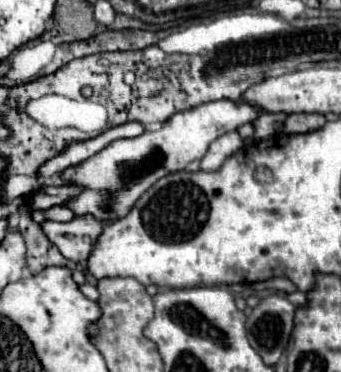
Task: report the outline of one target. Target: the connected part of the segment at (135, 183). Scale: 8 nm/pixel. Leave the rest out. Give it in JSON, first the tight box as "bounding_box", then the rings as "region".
{"bounding_box":[59,101,261,221],"region":[[[213,101],[201,103],[195,109],[185,109],[173,113],[157,131],[145,131],[139,137],[117,139],[103,147],[99,153],[91,155],[79,165],[71,165],[59,173],[59,179],[67,185],[79,185],[83,191],[79,197],[65,201],[77,217],[93,215],[97,221],[119,221],[135,205],[135,201],[151,187],[155,181],[167,173],[177,173],[187,169],[195,159],[201,159],[211,141],[229,133],[231,129],[251,123],[261,111],[243,101]]]}

